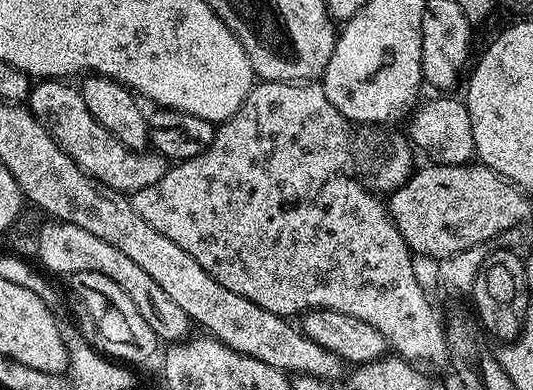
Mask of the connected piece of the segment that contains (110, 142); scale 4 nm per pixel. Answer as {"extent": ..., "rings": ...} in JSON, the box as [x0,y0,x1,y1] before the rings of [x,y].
{"extent":[29,80,168,192],"rings":[[[39,80],[31,87],[29,109],[45,119],[45,125],[57,144],[91,178],[120,192],[138,192],[149,184],[157,184],[167,175],[168,159],[158,152],[136,152],[110,134],[85,108],[85,100],[78,89],[63,80]]]}

